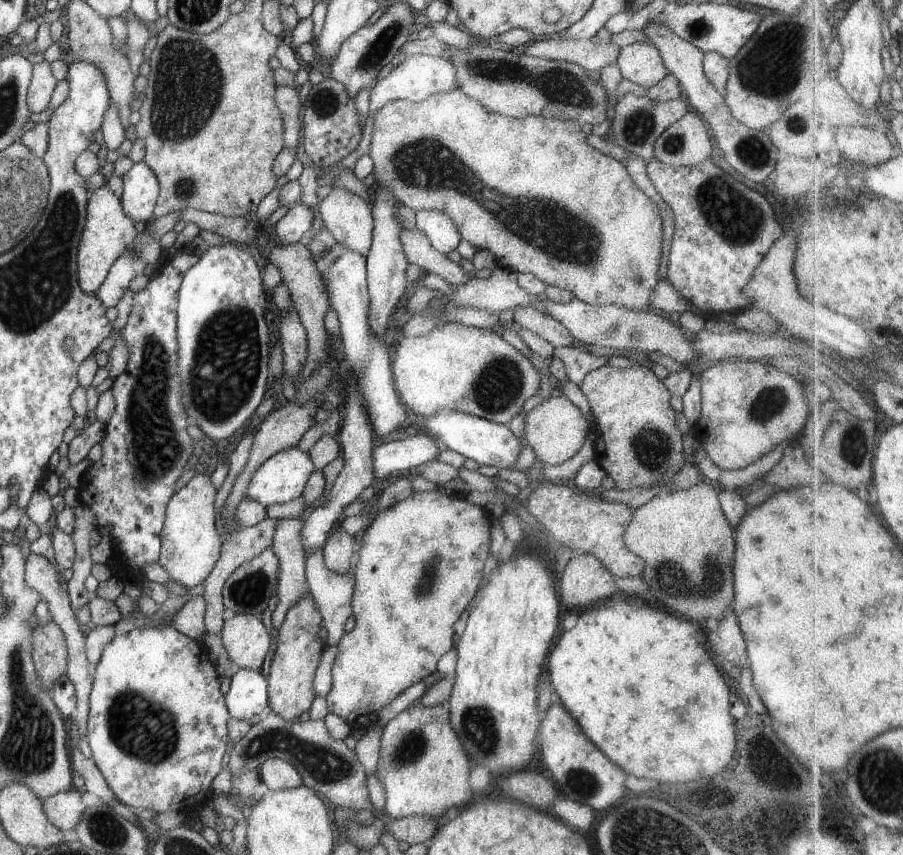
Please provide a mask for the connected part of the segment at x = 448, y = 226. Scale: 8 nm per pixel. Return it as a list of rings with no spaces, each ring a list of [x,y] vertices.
[[[422,209],[415,211],[415,227],[425,234],[430,246],[437,252],[445,255],[455,250],[459,244],[460,236],[453,222],[442,212],[437,210]]]

